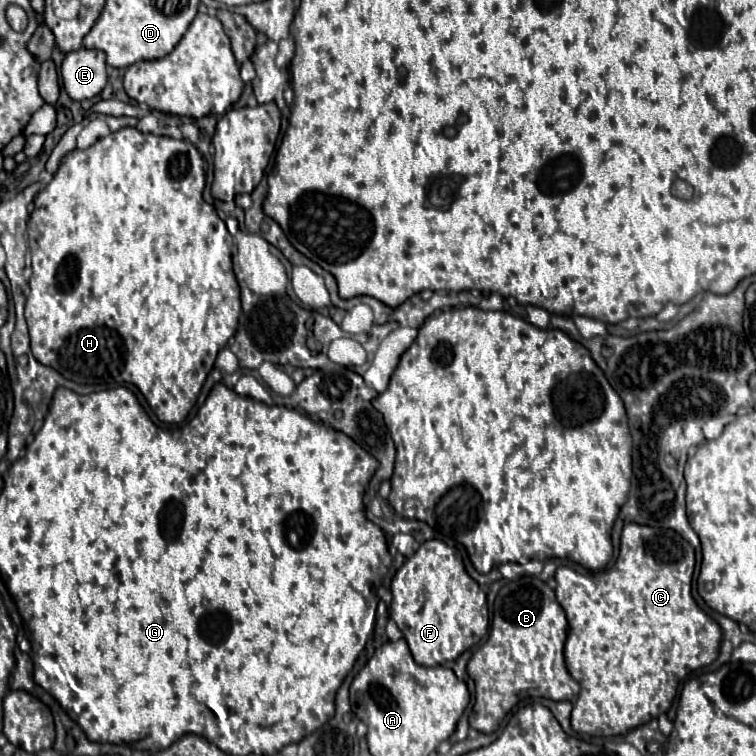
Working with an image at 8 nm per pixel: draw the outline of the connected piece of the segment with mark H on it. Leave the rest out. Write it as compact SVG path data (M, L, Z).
M122 128L106 138L100 138L86 150L72 150L56 170L52 182L36 194L34 210L28 220L28 244L32 256L32 276L30 276L30 296L26 298L26 322L32 340L32 354L38 362L56 368L64 378L78 384L96 384L104 388L134 384L148 400L154 414L168 424L180 424L186 420L188 412L196 404L198 392L214 366L216 354L234 336L238 316L240 316L240 286L236 280L234 292L234 272L230 245L233 237L226 224L220 220L214 206L206 204L202 198L204 190L204 168L202 156L196 146L188 140L174 140L168 136L142 134L136 128Z

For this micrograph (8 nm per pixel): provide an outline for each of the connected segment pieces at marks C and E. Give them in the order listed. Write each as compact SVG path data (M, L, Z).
M626 524L624 526L622 542L620 542L620 554L618 554L616 562L611 568L602 572L594 572L589 576L578 573L566 566L561 566L557 569L555 573L557 582L555 588L556 600L564 608L566 618L568 618L568 636L566 636L566 642L564 642L564 658L566 658L568 672L580 684L580 696L578 696L574 708L572 708L572 728L576 732L590 734L590 736L604 736L604 738L622 736L622 734L638 728L640 724L646 724L652 718L658 718L660 714L664 714L672 706L672 700L676 696L676 688L678 688L680 680L684 680L690 670L698 670L698 668L710 664L718 656L722 630L694 602L692 592L690 592L692 590L692 574L694 574L694 548L680 534L676 534L672 530L650 528L650 526L640 526L640 524Z
M78 48L62 60L62 82L72 100L94 98L106 86L106 54Z

